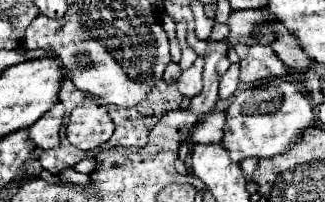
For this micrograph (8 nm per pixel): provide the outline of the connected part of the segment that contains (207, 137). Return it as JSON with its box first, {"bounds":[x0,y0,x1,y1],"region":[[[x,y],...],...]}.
{"bounds":[191,113,225,143],"region":[[[209,113],[205,115],[205,119],[195,127],[195,131],[191,133],[191,143],[219,143],[221,141],[221,129],[225,125],[225,113]]]}

